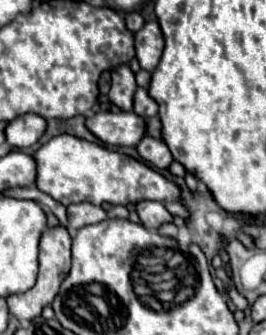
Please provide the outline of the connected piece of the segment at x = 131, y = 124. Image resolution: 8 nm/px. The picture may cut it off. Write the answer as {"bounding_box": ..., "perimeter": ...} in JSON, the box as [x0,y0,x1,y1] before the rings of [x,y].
{"bounding_box":[85,112,145,146],"perimeter":[[[97,112],[85,120],[85,126],[111,146],[135,146],[145,134],[145,118],[133,112]]]}

